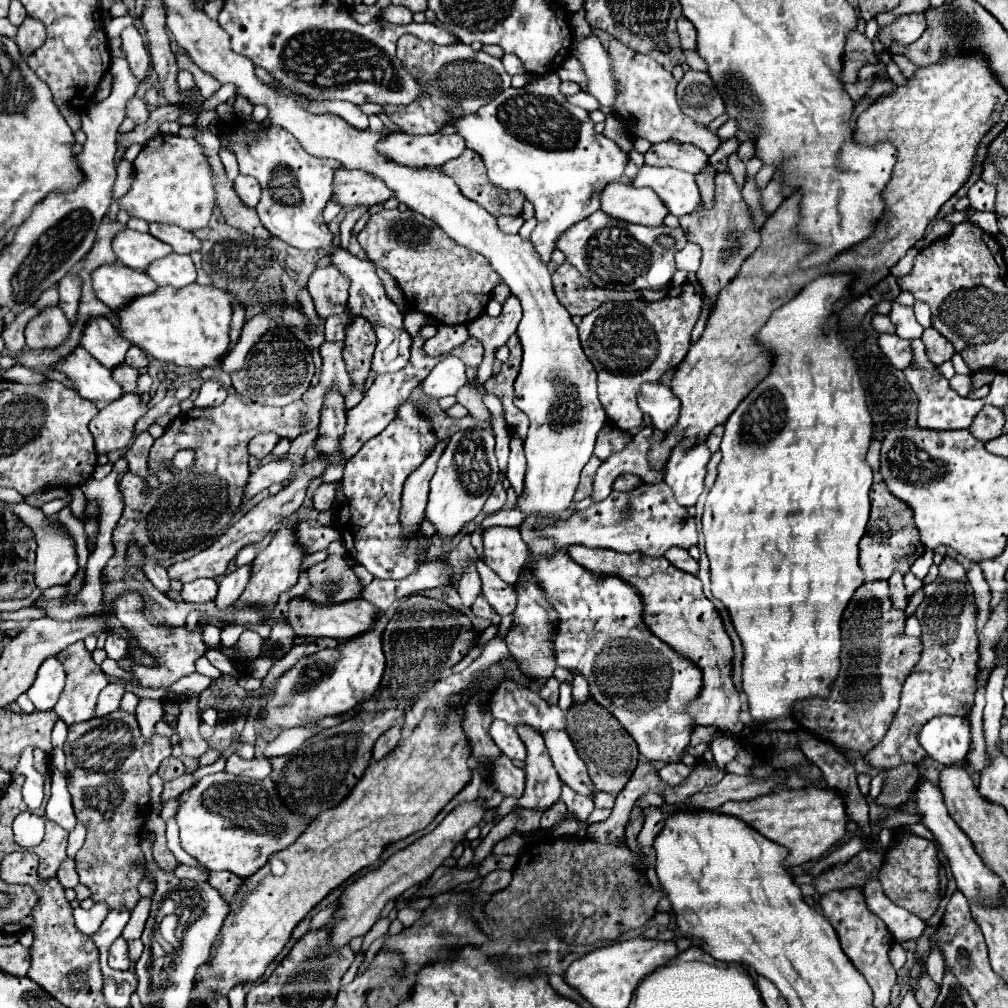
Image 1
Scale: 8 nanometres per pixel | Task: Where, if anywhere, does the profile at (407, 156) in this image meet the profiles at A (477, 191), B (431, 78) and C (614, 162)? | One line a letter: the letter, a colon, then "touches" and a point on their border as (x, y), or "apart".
A: touches (453, 158)
B: touches (420, 134)
C: touches (462, 138)

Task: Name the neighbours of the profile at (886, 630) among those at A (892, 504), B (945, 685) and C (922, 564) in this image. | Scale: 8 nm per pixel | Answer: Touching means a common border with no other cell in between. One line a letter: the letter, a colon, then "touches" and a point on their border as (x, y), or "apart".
A: touches (875, 580)
B: touches (899, 698)
C: apart

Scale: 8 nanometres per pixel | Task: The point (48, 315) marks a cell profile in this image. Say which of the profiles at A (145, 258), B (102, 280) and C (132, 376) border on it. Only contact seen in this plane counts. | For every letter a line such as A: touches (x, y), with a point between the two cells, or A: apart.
A: apart
B: apart
C: apart

